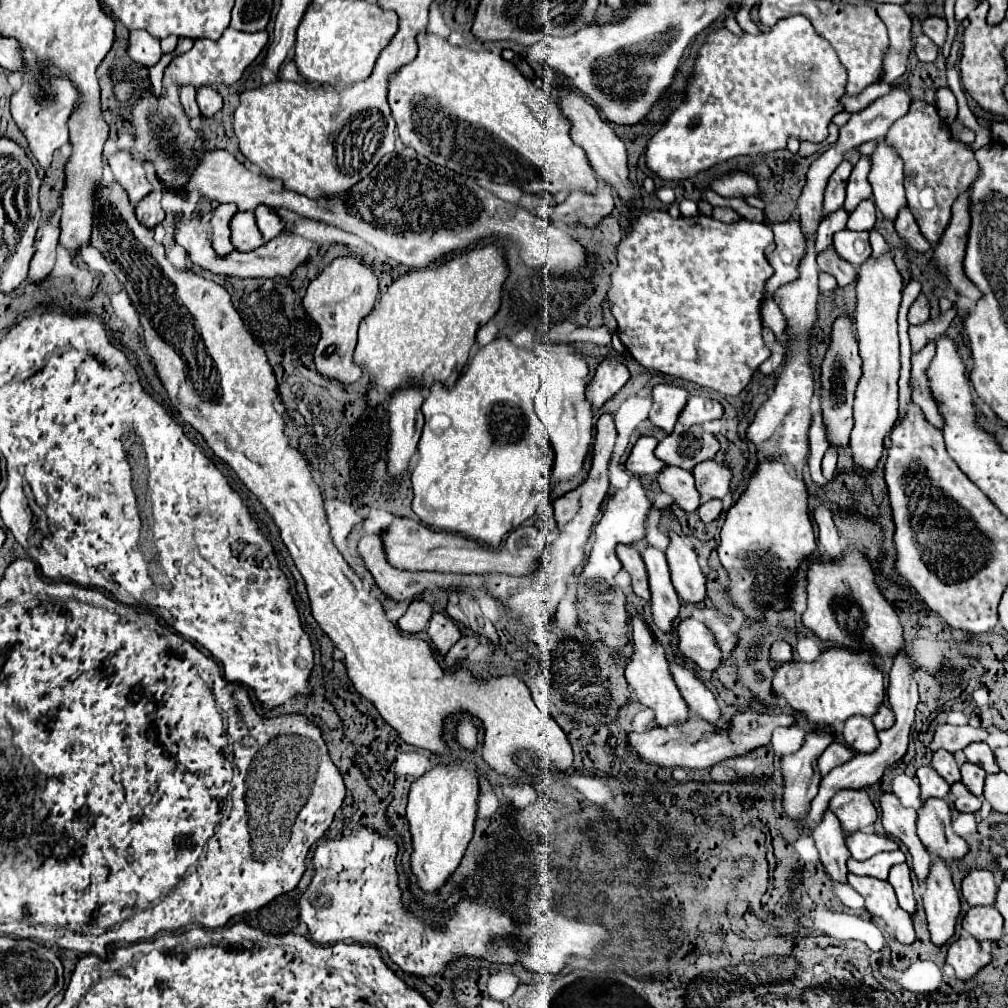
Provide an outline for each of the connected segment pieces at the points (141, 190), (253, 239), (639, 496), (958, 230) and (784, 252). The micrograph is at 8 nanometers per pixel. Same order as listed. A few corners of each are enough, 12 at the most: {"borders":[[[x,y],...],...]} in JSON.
{"borders":[[[129,150],[107,162],[129,200],[137,204],[153,190],[143,162]],[[253,212],[233,216],[231,240],[243,252],[263,246]],[[639,478],[611,498],[587,572],[619,572],[617,544],[645,540],[655,504]],[[969,192],[953,204],[953,218],[935,246],[933,264],[951,286],[977,302],[983,296],[963,276],[969,232]],[[799,218],[765,224],[773,230],[775,274],[767,282],[765,300],[779,286],[799,276],[799,260],[807,236]]]}

